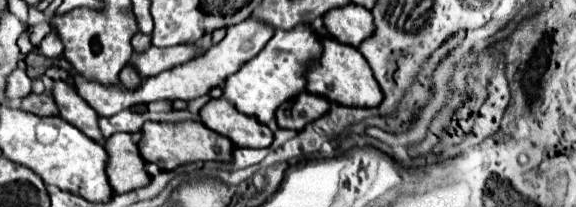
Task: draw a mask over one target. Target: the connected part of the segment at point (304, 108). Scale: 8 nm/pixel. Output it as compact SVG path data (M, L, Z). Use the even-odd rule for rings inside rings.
M302 91L300 95L296 95L296 99L292 101L292 107L280 107L276 113L276 123L282 129L294 129L300 131L304 129L308 123L312 123L314 119L322 117L328 111L330 103L324 97L312 95Z

